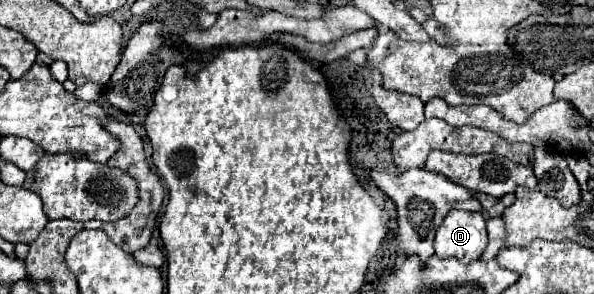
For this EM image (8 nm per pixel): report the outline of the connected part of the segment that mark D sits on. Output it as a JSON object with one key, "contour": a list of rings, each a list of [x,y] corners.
{"contour":[[[459,209],[449,211],[437,229],[433,247],[437,257],[457,257],[461,263],[479,259],[487,247],[485,217]]]}

